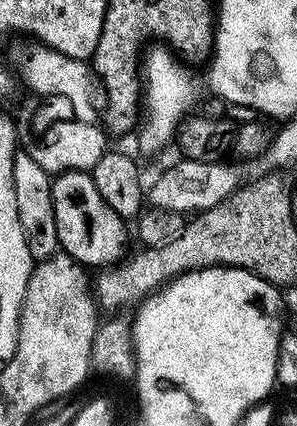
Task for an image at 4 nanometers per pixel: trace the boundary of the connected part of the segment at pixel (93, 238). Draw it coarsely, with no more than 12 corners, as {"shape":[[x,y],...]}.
{"shape":[[90,172],[51,182],[62,252],[110,267],[128,252],[128,222]]}

